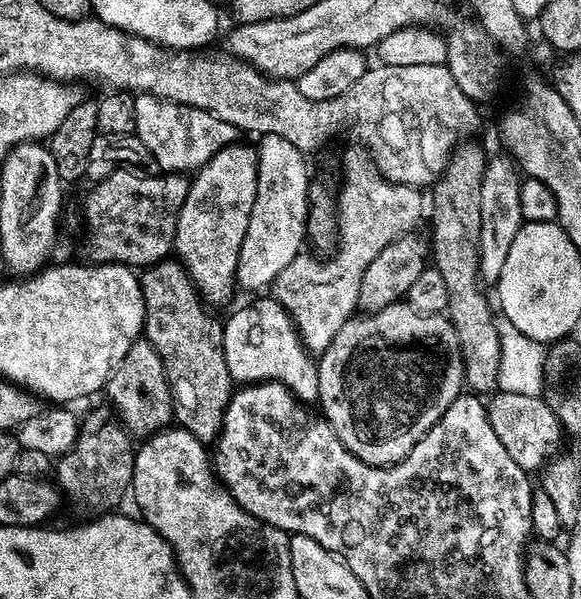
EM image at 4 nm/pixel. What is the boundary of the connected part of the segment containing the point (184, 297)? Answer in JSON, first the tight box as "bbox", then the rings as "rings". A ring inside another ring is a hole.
{"bbox":[141,258,236,442],"rings":[[[167,258],[159,264],[149,265],[141,273],[142,297],[146,299],[145,339],[158,351],[166,377],[170,383],[170,392],[174,395],[174,414],[177,423],[187,428],[196,439],[210,442],[222,430],[226,407],[230,397],[236,391],[236,382],[228,374],[228,362],[224,362],[224,346],[222,345],[223,321],[213,316],[211,309],[192,277],[187,274],[185,266],[177,259]]]}

